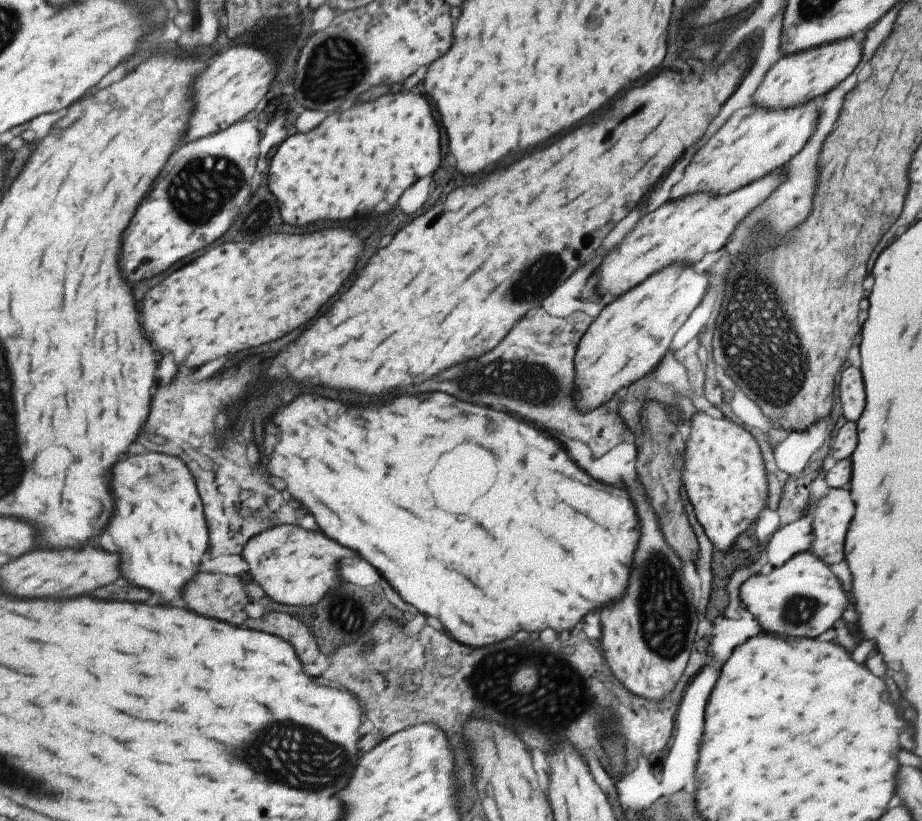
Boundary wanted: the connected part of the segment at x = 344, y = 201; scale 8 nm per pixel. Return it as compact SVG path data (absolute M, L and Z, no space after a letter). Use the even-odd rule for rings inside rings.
M398 92L398 94L390 94L390 96L380 96L378 100L372 100L372 102L358 102L354 104L352 108L348 110L342 110L342 112L334 112L330 114L318 128L310 130L310 132L296 133L280 143L276 149L276 154L270 162L270 169L267 172L265 178L268 178L270 182L270 190L274 192L274 196L278 198L278 202L282 204L282 218L284 222L292 224L292 226L308 226L308 224L314 224L314 222L342 222L342 220L350 220L350 218L356 218L356 216L366 216L366 214L384 214L388 210L392 210L398 202L398 198L404 194L404 190L416 182L418 178L422 176L428 176L432 174L438 166L440 166L440 126L432 114L432 106L430 102L420 96L420 94L414 94L414 92Z

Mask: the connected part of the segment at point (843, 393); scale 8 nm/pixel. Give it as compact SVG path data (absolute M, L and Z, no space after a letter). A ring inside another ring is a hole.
M849 367L844 369L838 385L842 414L847 421L856 422L864 410L864 384L860 368Z

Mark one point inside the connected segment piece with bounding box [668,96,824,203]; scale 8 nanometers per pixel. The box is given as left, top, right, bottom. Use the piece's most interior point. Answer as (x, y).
(754, 141)

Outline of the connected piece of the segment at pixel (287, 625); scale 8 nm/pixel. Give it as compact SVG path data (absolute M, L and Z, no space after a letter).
M270 611L264 613L258 620L248 618L244 624L252 630L264 630L290 642L302 664L312 664L319 657L320 652L312 631L287 613Z

